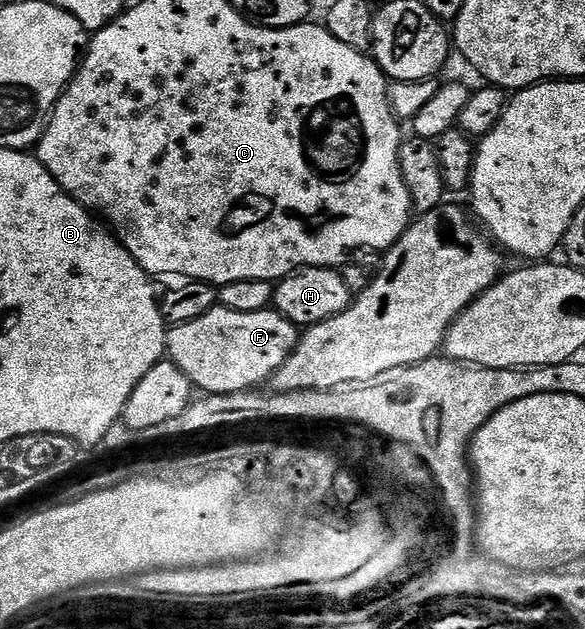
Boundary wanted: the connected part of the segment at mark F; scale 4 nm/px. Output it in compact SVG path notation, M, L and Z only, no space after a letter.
M215 305L208 313L187 323L169 328L166 349L169 362L175 363L188 376L199 392L227 395L249 391L269 380L294 352L300 338L299 328L292 321L267 309L256 313L236 313Z

